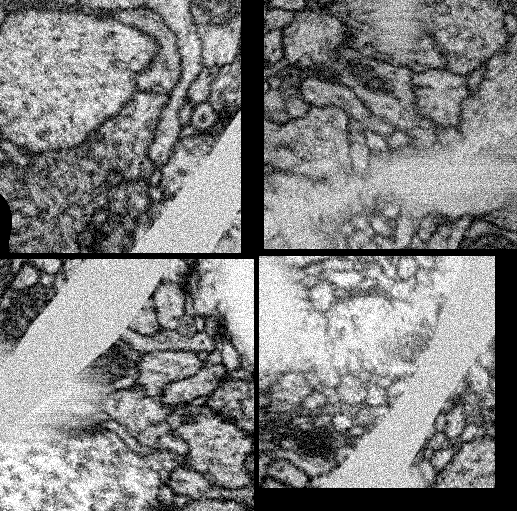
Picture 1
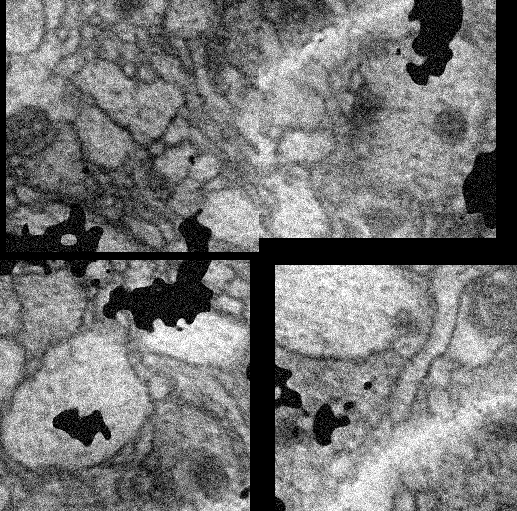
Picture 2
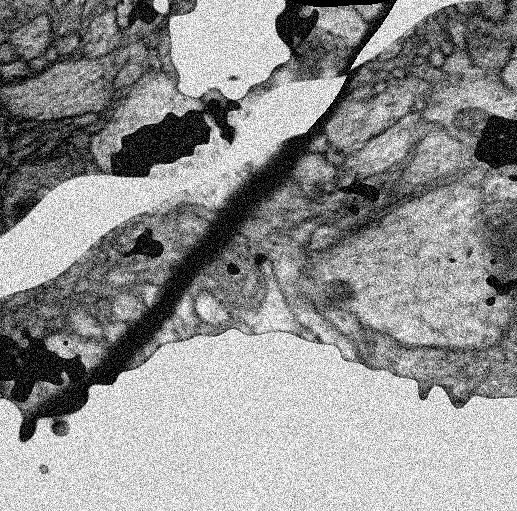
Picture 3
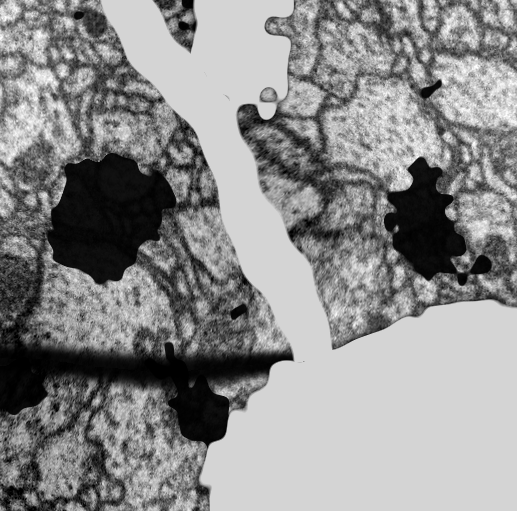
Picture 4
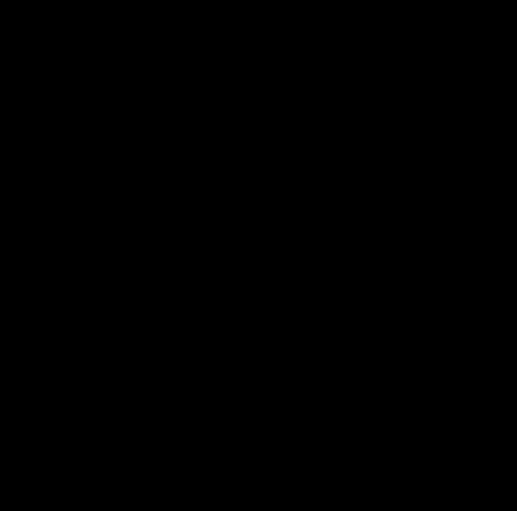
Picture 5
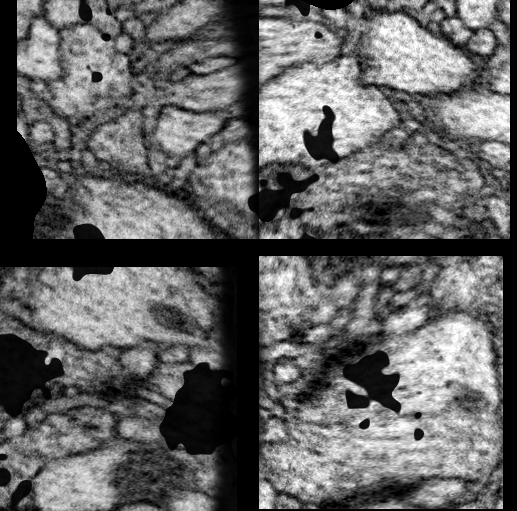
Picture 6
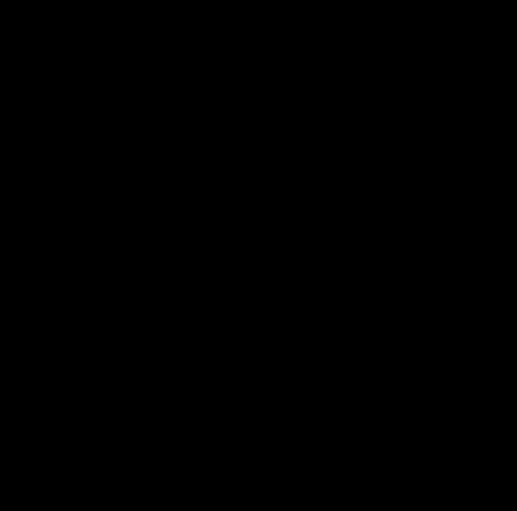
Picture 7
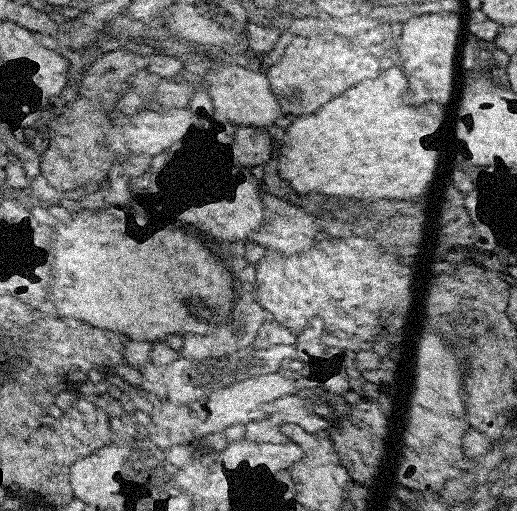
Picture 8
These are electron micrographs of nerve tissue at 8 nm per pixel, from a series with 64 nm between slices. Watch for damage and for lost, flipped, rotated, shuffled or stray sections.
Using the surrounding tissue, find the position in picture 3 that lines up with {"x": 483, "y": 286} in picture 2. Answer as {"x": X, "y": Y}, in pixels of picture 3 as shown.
{"x": 245, "y": 247}

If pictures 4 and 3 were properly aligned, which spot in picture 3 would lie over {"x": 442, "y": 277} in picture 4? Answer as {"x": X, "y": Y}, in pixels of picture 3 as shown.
{"x": 107, "y": 291}

